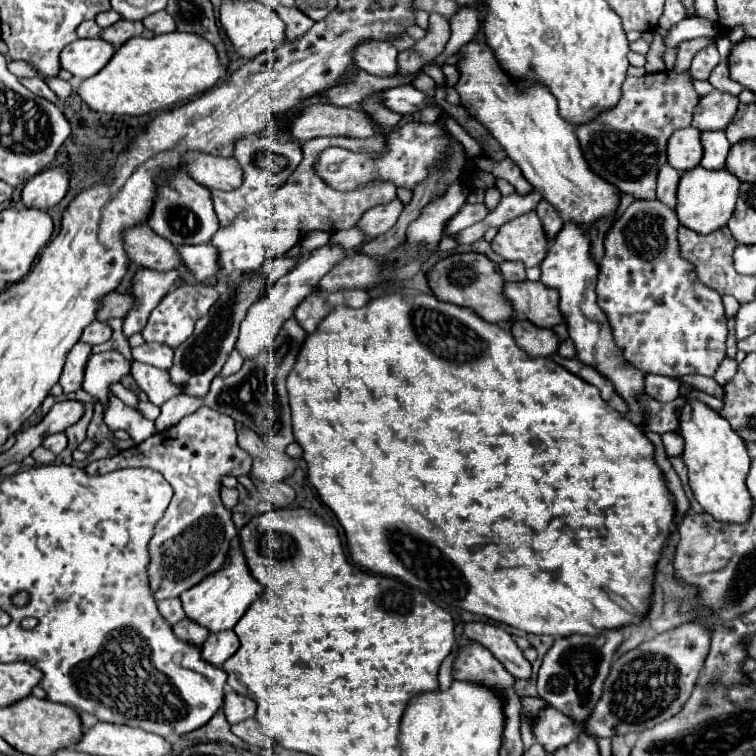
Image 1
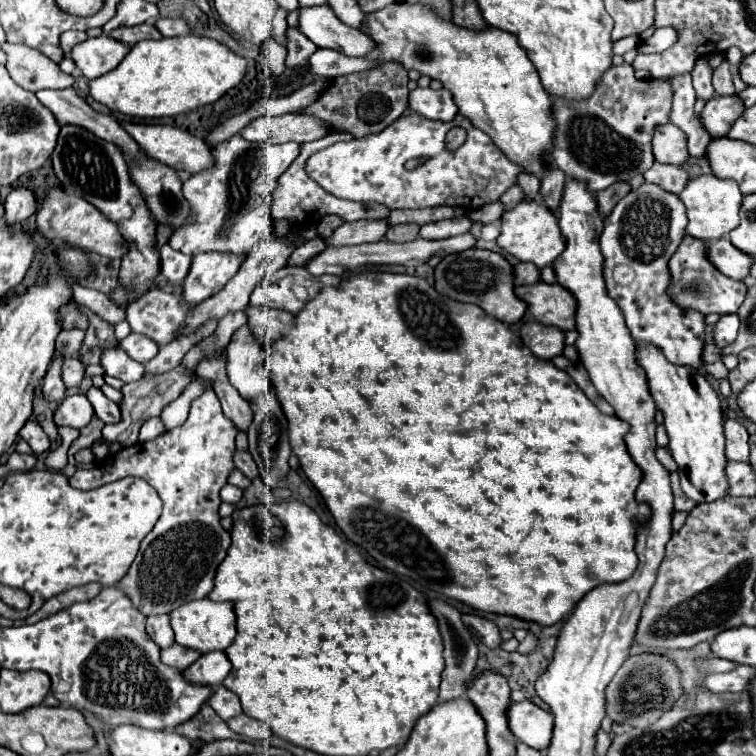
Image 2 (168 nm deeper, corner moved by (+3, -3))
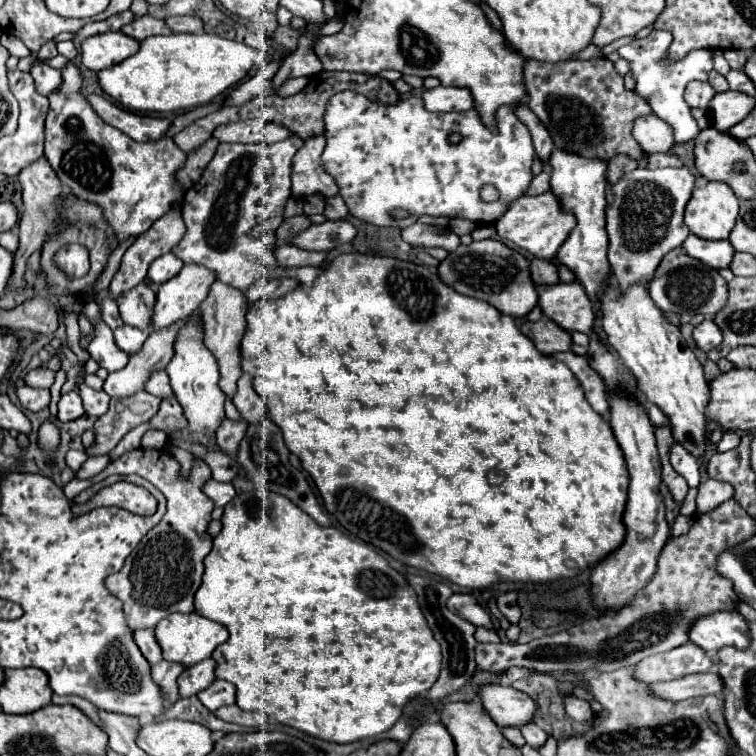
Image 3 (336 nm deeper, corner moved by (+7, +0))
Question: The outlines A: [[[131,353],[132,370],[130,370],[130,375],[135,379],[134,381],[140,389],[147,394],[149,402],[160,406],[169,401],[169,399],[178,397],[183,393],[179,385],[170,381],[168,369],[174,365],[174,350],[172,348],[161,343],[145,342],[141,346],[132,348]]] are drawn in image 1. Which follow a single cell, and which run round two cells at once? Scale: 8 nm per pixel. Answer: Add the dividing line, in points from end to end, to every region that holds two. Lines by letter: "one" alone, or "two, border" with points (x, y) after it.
A: two, border (132, 360), (152, 364), (167, 372)

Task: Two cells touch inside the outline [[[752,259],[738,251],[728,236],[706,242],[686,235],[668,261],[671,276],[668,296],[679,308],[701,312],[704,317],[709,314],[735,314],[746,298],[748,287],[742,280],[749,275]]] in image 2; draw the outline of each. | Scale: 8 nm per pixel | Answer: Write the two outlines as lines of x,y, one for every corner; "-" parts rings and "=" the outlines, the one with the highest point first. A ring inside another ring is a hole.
686,235
682,239
676,253
668,261
671,276
667,288
668,296
679,308
701,312
704,317
709,314
720,316
735,314
746,298
748,287
742,281
732,280
714,268
714,265
707,260
705,246
706,241
693,236
=
728,236
706,242
705,248
707,260
721,274
737,281
742,281
749,275
753,257
738,251
738,248
731,244

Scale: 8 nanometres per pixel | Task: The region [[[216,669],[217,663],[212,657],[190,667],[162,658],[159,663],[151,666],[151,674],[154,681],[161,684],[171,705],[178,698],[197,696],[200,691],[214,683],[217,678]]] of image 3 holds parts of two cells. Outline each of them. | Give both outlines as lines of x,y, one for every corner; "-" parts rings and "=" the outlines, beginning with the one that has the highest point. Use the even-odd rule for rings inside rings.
212,657
200,661
197,665
185,667
177,680
179,698
197,696
200,691
209,687
216,681
216,669
217,663
=
164,658
159,663
151,666
152,678
161,684
163,693
166,693
170,705
179,698
177,680
181,673
184,672
184,668
185,666
180,663
167,661

